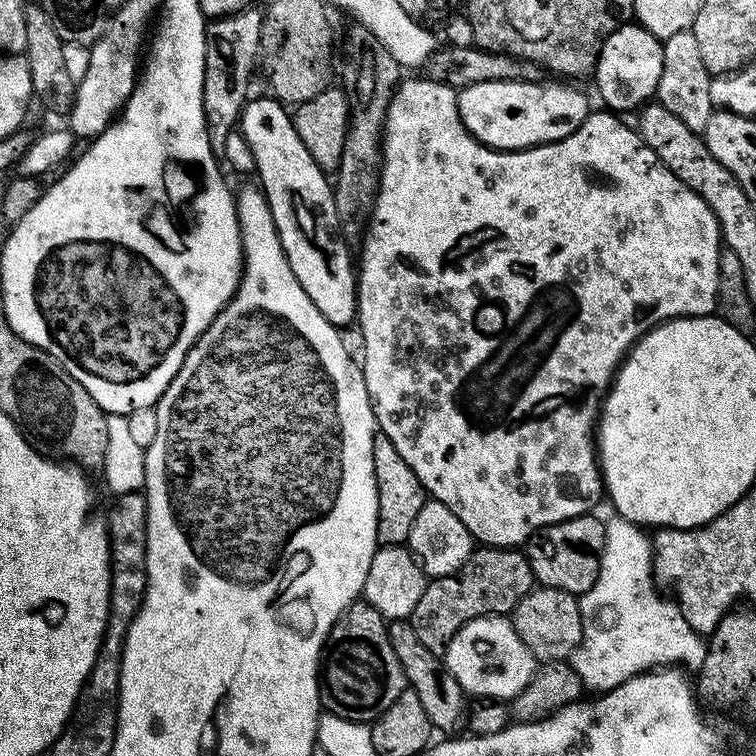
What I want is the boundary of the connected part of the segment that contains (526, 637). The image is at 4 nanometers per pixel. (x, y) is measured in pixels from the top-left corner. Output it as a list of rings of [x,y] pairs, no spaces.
[[[533,587],[514,606],[510,619],[518,638],[538,662],[567,661],[582,642],[582,614],[580,601],[569,592],[553,588]]]

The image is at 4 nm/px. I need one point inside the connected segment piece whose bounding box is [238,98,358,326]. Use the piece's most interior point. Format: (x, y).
(303, 202)

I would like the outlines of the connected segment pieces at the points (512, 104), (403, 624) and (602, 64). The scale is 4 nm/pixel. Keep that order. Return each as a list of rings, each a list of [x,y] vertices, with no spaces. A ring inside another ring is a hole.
[[[487,80],[486,82],[478,82],[477,84],[471,84],[469,88],[461,88],[458,92],[458,99],[460,101],[460,117],[462,122],[466,126],[466,130],[476,140],[481,140],[487,148],[499,148],[506,152],[515,152],[521,148],[534,148],[537,144],[553,144],[555,140],[561,140],[569,136],[574,130],[578,130],[578,126],[582,126],[582,122],[588,117],[590,111],[590,105],[588,100],[579,92],[576,87],[568,82],[556,82],[560,84],[544,84],[545,82],[537,82],[531,84],[525,80]]]
[[[393,620],[388,624],[390,646],[394,646],[394,654],[404,671],[407,687],[418,694],[422,706],[426,709],[426,718],[430,718],[433,729],[440,734],[456,734],[466,724],[466,693],[460,683],[447,670],[445,661],[426,646],[422,646],[422,638],[414,634],[414,626],[408,620]],[[459,728],[461,728],[459,730]]]
[[[638,22],[623,24],[606,42],[596,63],[594,81],[596,92],[604,99],[603,107],[616,114],[635,113],[641,106],[649,103],[658,90],[658,78],[662,78],[662,41]]]

